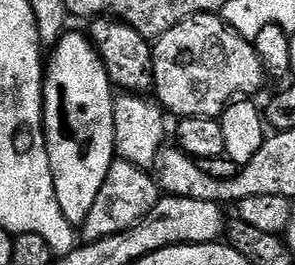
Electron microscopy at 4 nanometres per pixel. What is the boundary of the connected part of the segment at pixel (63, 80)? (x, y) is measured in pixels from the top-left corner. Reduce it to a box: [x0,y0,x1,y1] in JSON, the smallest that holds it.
[42,34,116,225]

